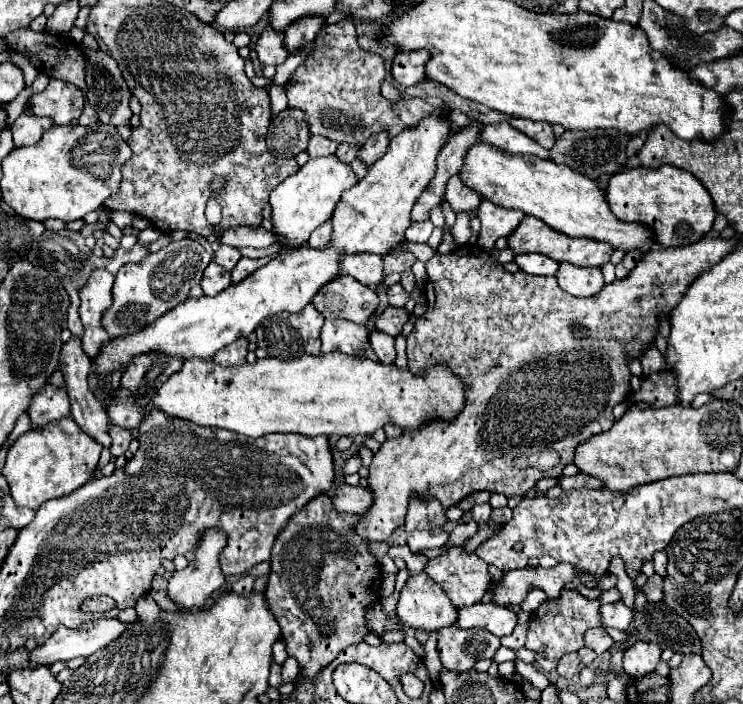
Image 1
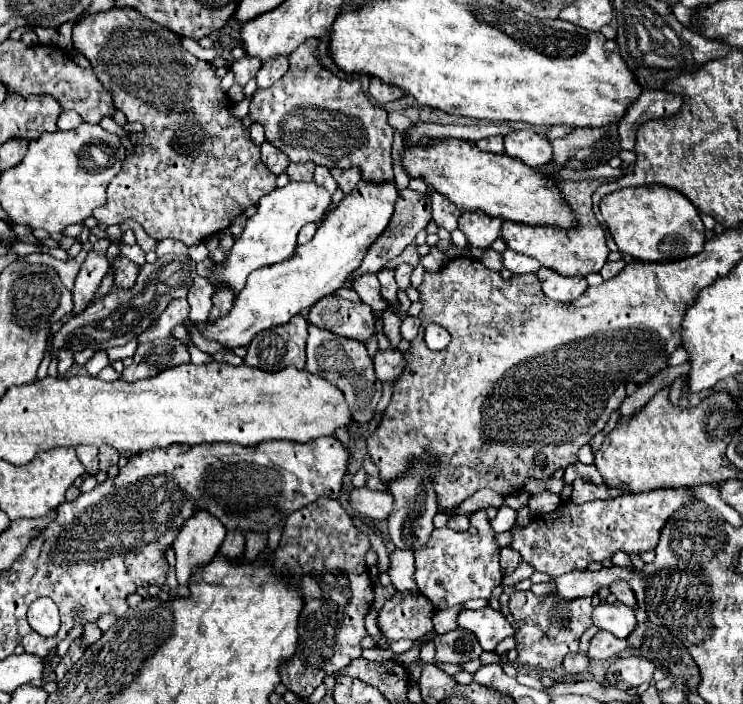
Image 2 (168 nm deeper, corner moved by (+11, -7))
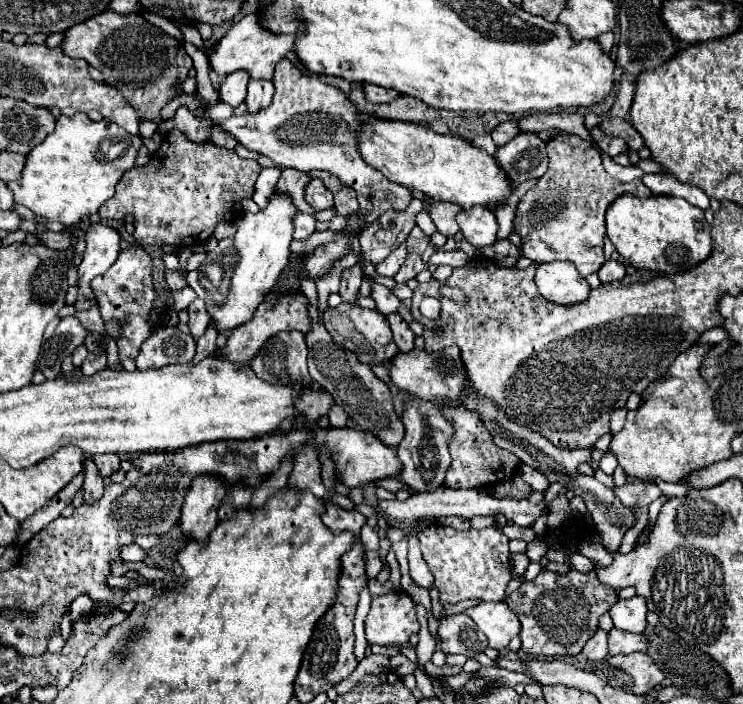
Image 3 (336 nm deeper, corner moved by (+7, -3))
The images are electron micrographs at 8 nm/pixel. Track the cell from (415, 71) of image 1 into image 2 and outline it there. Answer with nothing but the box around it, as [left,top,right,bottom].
[370,77,404,103]

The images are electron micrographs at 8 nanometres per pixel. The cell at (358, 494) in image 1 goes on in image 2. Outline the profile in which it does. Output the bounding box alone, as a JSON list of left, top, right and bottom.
[350,487,392,521]

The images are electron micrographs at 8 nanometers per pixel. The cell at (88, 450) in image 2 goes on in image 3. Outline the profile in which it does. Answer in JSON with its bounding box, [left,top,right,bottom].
[82,459,104,503]

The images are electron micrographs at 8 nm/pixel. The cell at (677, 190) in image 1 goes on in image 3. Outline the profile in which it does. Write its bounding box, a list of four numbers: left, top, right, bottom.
[606,195,712,275]

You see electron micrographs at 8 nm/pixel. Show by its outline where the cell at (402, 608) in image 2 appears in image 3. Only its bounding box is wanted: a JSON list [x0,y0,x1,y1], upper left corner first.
[366,591,418,645]

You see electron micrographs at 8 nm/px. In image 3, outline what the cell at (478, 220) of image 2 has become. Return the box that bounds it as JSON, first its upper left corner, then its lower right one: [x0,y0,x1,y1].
[456,205,498,249]

